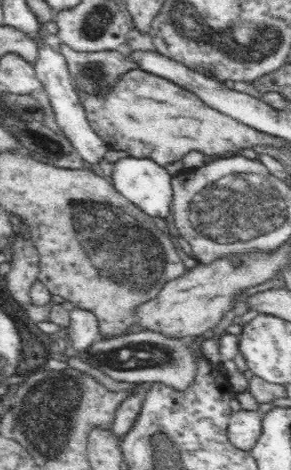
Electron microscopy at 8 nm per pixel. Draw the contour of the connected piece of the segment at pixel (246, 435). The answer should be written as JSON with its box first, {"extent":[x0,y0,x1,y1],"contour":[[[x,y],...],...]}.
{"extent":[227,409,262,452],"contour":[[[243,409],[234,412],[229,417],[227,435],[235,447],[250,452],[255,447],[256,441],[259,441],[259,435],[262,429],[262,414],[258,411],[247,411]]]}

